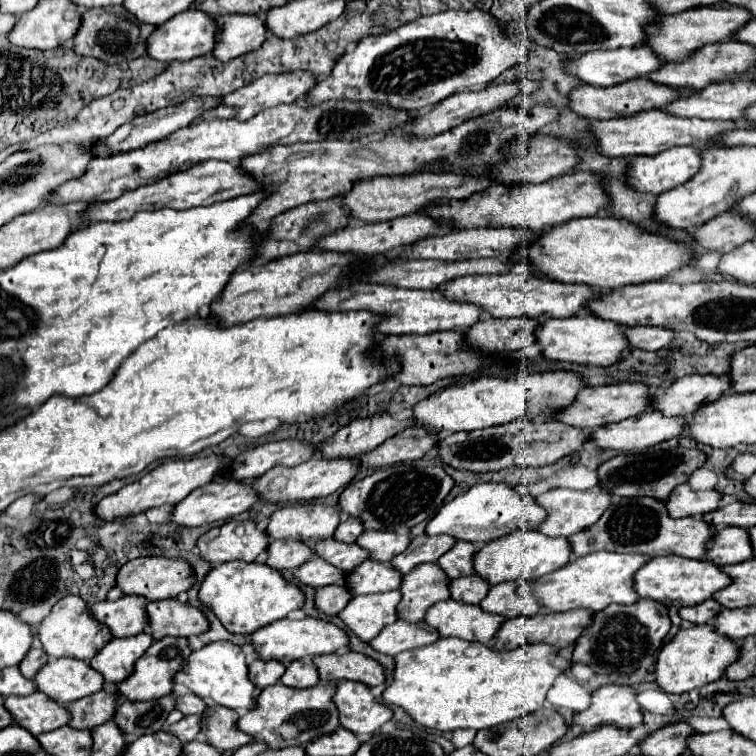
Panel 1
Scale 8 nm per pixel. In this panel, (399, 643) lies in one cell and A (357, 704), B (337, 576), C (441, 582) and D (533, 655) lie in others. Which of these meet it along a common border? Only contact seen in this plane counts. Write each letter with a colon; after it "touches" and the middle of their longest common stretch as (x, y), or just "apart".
A: apart
B: apart
C: touches (410, 621)
D: touches (416, 647)

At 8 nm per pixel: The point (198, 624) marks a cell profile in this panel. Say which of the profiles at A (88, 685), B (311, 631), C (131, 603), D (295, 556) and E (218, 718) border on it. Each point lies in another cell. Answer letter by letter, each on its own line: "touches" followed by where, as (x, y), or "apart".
A: apart
B: apart
C: touches (148, 617)
D: apart
E: apart

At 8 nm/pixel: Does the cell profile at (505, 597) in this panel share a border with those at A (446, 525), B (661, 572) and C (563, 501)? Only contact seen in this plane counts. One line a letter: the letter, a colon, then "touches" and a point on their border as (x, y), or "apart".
A: apart
B: apart
C: apart

